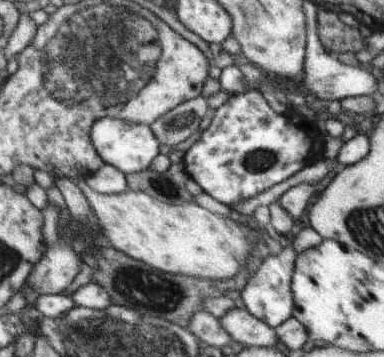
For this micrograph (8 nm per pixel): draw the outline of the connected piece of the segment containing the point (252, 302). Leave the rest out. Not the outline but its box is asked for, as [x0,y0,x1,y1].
[241,244,296,330]

